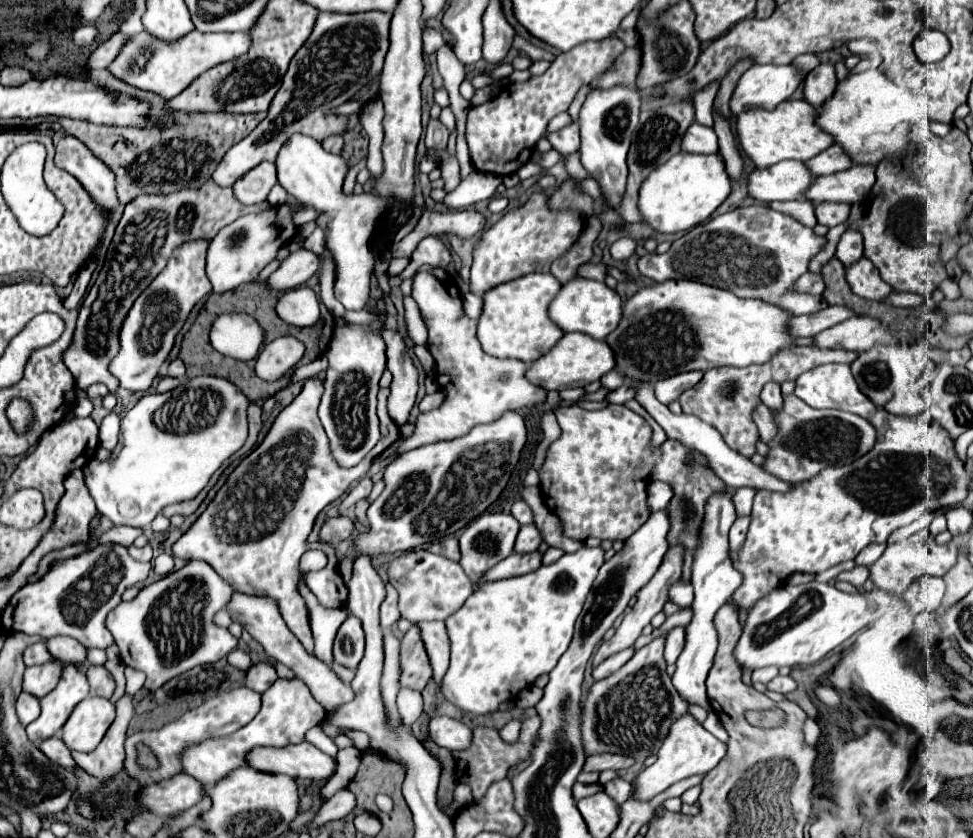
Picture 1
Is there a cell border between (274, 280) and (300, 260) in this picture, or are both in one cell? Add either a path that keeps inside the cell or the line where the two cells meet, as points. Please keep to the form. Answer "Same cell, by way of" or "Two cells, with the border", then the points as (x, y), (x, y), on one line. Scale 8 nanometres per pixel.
Same cell, by way of (288, 274)

